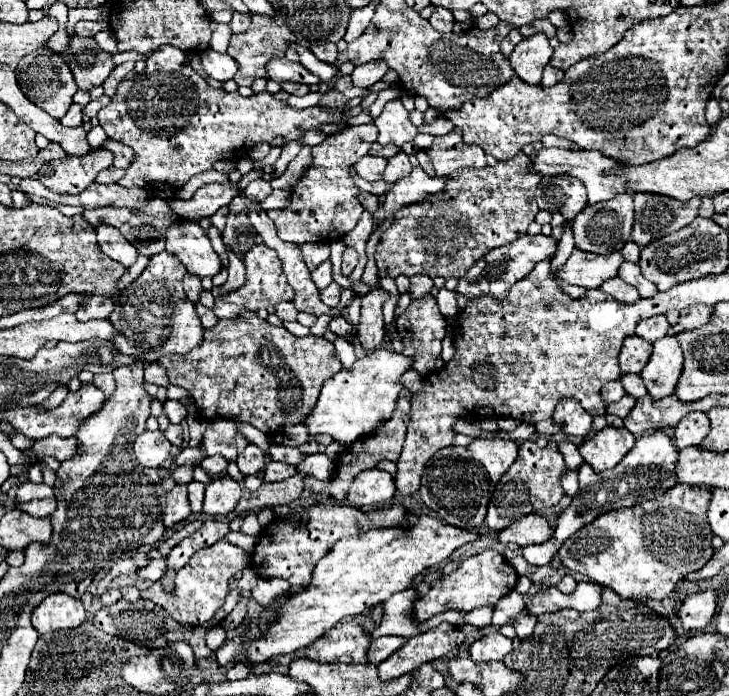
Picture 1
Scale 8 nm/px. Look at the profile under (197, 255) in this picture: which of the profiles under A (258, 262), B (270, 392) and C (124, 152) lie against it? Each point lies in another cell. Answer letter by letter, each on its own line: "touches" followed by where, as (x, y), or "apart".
A: apart
B: apart
C: apart

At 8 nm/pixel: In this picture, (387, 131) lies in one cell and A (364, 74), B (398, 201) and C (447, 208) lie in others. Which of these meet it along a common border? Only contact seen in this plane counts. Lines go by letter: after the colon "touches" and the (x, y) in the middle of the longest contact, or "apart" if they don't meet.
A: apart
B: apart
C: apart

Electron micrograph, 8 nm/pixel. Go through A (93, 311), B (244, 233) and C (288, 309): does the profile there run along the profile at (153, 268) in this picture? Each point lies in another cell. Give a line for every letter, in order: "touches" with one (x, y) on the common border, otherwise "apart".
A: touches (112, 309)
B: apart
C: apart

